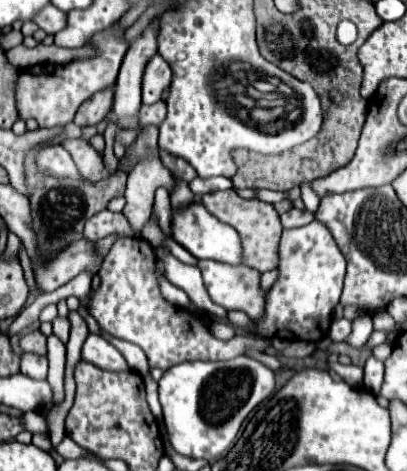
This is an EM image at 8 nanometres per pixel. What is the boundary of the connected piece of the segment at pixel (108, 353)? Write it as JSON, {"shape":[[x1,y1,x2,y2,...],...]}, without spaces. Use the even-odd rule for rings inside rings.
{"shape":[[87,338,81,348,81,360,108,371,126,371,127,362,121,352,105,338]]}

